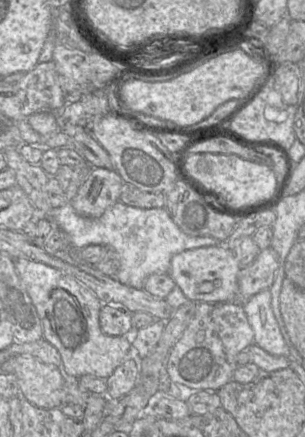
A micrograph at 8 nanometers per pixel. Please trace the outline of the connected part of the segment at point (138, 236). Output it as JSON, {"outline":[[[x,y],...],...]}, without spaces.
{"outline":[[[117,201],[99,217],[84,217],[76,213],[70,202],[62,207],[52,208],[49,214],[38,214],[52,221],[75,249],[88,245],[102,245],[114,249],[119,255],[120,265],[116,280],[124,285],[142,289],[151,274],[167,274],[174,255],[186,250],[223,244],[213,237],[186,235],[171,219],[165,208],[141,209]]]}

